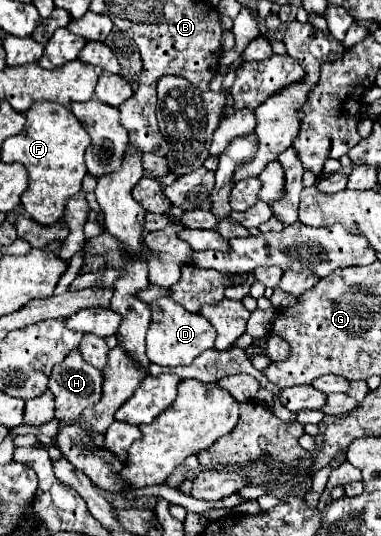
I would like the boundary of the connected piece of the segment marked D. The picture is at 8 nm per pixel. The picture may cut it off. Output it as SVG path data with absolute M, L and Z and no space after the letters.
M169 297L153 299L151 313L153 313L153 319L147 333L147 355L151 363L167 365L167 367L189 365L197 355L201 355L207 349L213 349L213 343L215 343L213 325L205 321L205 317L201 317L199 313L189 313Z

